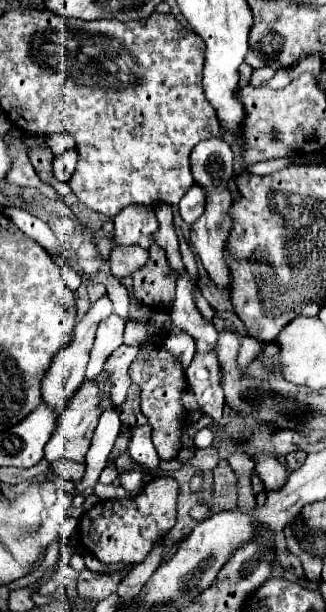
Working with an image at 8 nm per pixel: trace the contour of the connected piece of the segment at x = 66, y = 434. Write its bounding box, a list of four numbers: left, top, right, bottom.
[44,382,100,464]

